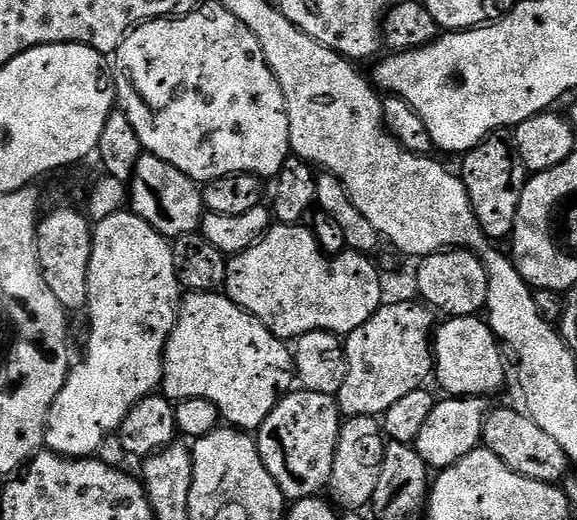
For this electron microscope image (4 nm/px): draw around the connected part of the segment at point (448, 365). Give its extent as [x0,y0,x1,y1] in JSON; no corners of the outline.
[432,317,504,398]

